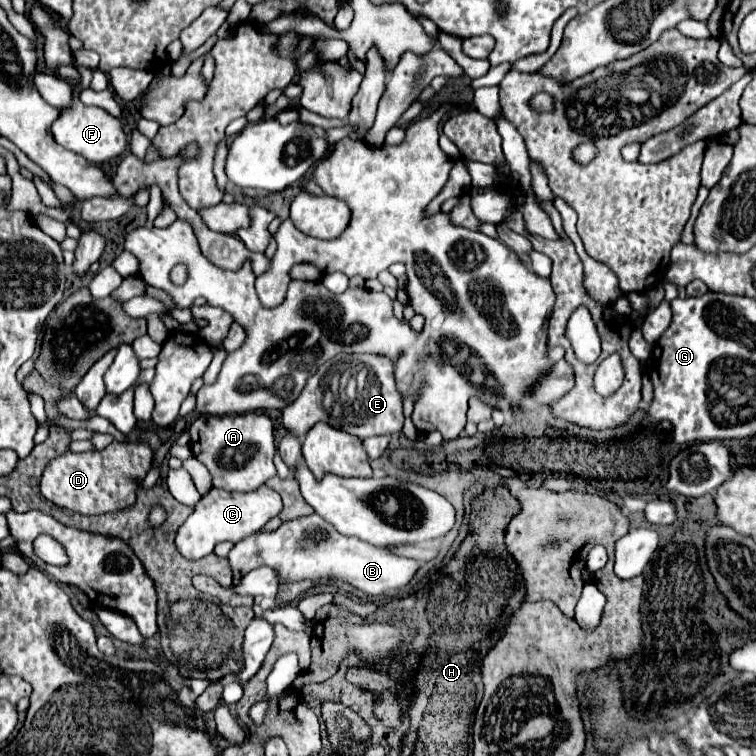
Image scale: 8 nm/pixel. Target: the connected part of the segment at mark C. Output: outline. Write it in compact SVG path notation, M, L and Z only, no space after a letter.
M259 486L253 492L223 492L219 488L211 488L195 506L195 512L177 532L177 548L185 558L201 558L213 552L217 542L229 540L237 542L241 536L249 536L249 532L261 530L273 516L281 512L281 496L267 486Z

